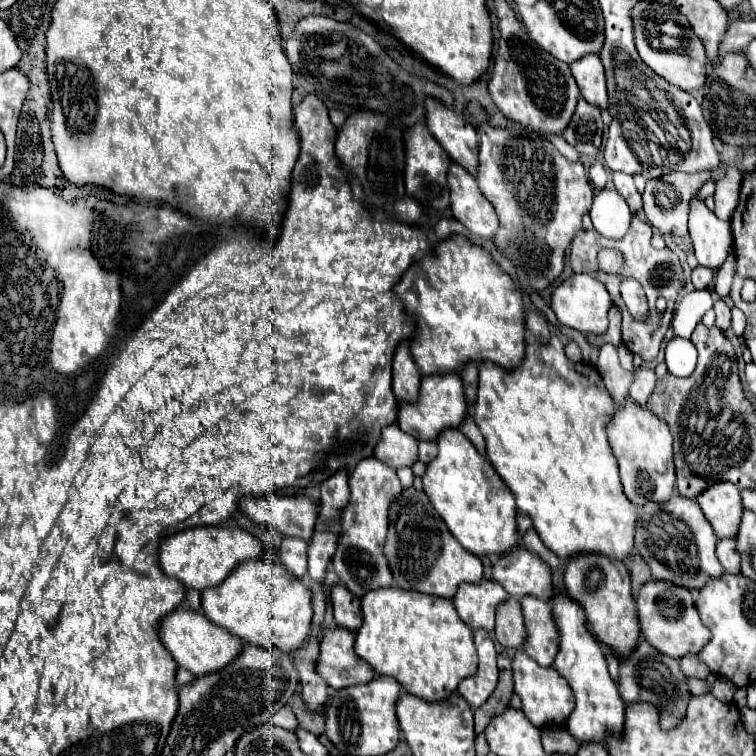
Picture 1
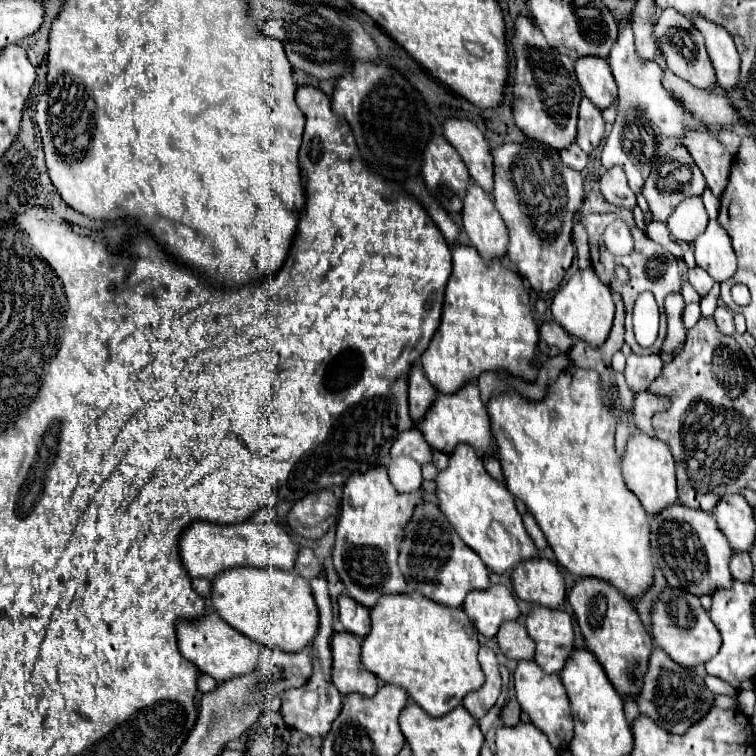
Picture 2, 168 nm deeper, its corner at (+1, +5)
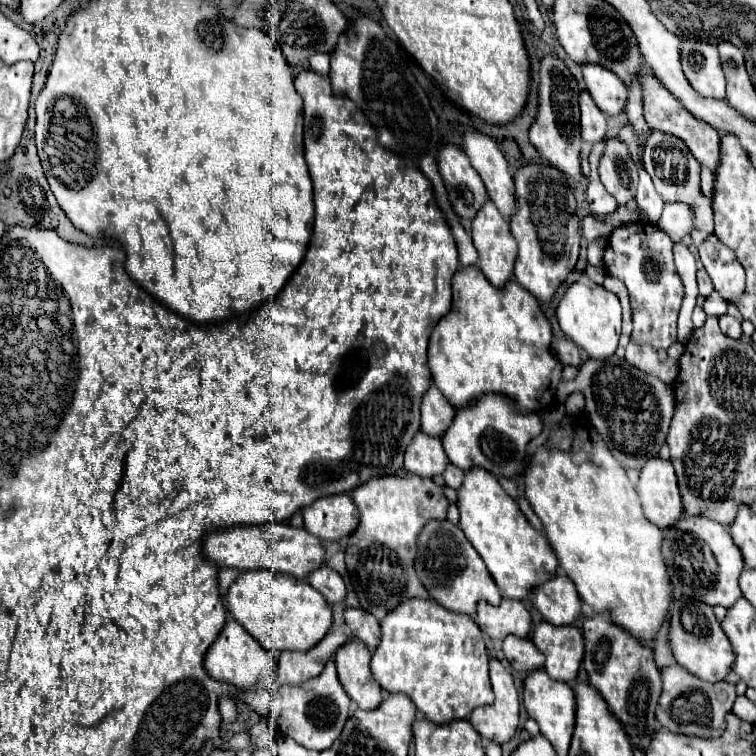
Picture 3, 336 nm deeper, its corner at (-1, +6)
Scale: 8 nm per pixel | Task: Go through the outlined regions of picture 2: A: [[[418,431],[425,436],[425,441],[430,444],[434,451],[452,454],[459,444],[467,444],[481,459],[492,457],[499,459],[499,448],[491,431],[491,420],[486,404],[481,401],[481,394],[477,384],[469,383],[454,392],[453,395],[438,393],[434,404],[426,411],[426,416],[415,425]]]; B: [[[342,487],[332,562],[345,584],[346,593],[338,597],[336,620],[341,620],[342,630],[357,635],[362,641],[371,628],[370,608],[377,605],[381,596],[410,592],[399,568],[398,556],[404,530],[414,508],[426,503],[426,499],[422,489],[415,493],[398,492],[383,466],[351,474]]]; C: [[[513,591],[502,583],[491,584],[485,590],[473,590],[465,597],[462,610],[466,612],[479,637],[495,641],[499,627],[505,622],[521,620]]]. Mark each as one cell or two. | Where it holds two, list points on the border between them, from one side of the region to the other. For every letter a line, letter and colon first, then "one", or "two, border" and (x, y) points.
A: one
B: two, border (345, 594), (348, 594), (369, 609)
C: one

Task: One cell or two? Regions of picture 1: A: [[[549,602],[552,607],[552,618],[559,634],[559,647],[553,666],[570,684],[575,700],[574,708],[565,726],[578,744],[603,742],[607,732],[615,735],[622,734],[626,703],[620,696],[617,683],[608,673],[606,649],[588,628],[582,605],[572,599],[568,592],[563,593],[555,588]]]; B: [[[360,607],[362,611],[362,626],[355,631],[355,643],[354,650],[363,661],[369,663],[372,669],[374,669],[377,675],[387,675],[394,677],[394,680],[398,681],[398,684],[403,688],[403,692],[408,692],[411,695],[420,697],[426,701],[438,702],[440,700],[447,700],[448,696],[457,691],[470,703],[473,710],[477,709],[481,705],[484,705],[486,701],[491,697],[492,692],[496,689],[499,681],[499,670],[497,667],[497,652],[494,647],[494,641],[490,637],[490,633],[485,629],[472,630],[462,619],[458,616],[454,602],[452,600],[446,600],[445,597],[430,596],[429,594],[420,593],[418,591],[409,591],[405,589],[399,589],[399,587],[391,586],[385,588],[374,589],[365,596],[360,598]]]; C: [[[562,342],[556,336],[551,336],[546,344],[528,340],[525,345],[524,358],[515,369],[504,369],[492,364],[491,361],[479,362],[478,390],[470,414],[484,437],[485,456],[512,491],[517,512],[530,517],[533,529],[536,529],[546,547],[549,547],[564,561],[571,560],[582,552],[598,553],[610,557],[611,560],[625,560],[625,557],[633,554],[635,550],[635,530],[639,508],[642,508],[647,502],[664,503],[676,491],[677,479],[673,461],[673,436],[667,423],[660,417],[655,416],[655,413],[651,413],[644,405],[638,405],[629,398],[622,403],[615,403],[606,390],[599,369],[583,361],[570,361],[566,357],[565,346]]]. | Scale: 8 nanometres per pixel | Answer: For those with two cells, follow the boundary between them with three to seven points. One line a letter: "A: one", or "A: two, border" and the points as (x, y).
A: one
B: two, border (473, 630), (472, 640), (478, 660), (477, 668), (472, 674), (459, 681), (457, 690)
C: two, border (615, 403), (608, 414), (605, 428), (606, 436), (618, 466), (623, 493), (638, 508)

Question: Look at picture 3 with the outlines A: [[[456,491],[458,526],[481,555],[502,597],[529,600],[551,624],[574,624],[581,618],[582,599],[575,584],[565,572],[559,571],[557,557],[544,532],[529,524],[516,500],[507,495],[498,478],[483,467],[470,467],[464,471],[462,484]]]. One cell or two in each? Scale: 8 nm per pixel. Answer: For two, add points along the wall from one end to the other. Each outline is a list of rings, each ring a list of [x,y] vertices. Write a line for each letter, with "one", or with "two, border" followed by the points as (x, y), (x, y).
A: two, border (558, 571), (544, 582), (535, 586), (528, 594), (529, 599)

